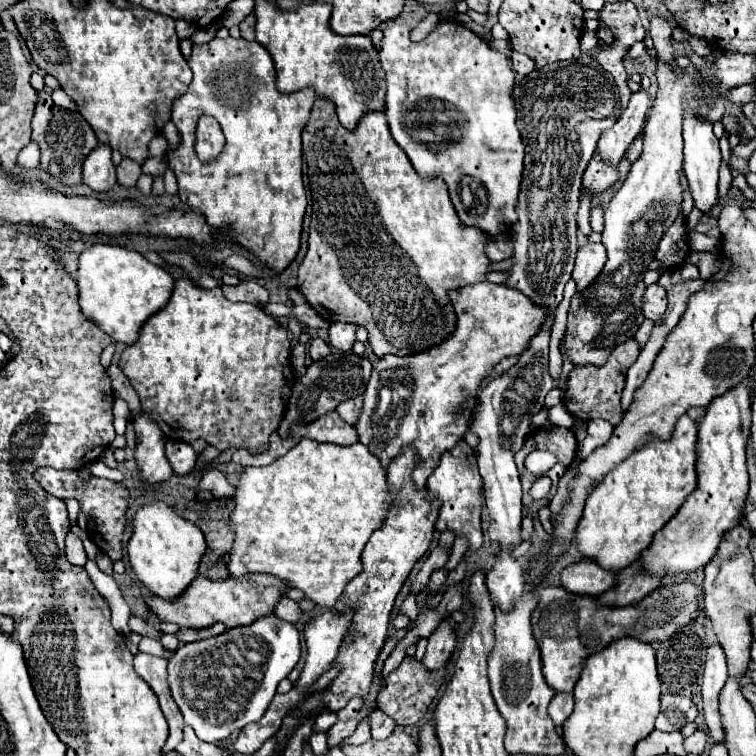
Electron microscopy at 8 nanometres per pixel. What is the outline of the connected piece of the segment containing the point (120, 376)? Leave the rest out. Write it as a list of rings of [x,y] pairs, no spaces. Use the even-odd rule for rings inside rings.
[[[110,365],[108,367],[108,375],[112,379],[112,389],[114,389],[116,397],[128,401],[130,411],[132,411],[130,419],[132,419],[140,411],[140,399],[136,395],[136,389],[132,389],[132,383],[128,381],[128,377],[124,377],[124,371],[118,369],[118,365]]]

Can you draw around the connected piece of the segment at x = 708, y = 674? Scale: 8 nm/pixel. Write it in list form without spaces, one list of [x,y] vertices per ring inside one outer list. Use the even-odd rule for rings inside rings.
[[[720,645],[708,647],[706,667],[704,667],[704,683],[702,683],[702,703],[704,703],[704,719],[710,731],[710,737],[714,743],[724,741],[724,729],[722,729],[722,717],[718,711],[720,703],[720,691],[724,683],[728,681],[728,669],[726,669],[726,657]]]

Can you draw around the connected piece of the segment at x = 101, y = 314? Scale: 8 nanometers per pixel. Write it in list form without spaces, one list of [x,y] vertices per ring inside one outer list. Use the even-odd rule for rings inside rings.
[[[92,245],[80,253],[76,283],[84,317],[108,333],[112,341],[126,345],[132,345],[144,321],[168,303],[174,287],[168,271],[150,263],[138,251],[112,245]]]

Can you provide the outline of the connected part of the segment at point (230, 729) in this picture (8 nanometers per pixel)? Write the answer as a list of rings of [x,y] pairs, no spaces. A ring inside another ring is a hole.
[[[276,615],[260,617],[254,625],[232,627],[216,637],[186,643],[174,651],[168,663],[168,683],[178,709],[184,715],[186,725],[190,725],[198,739],[208,743],[220,743],[232,733],[240,731],[248,723],[256,723],[268,709],[272,697],[276,695],[278,683],[296,667],[300,659],[300,635],[292,623],[276,619]]]

